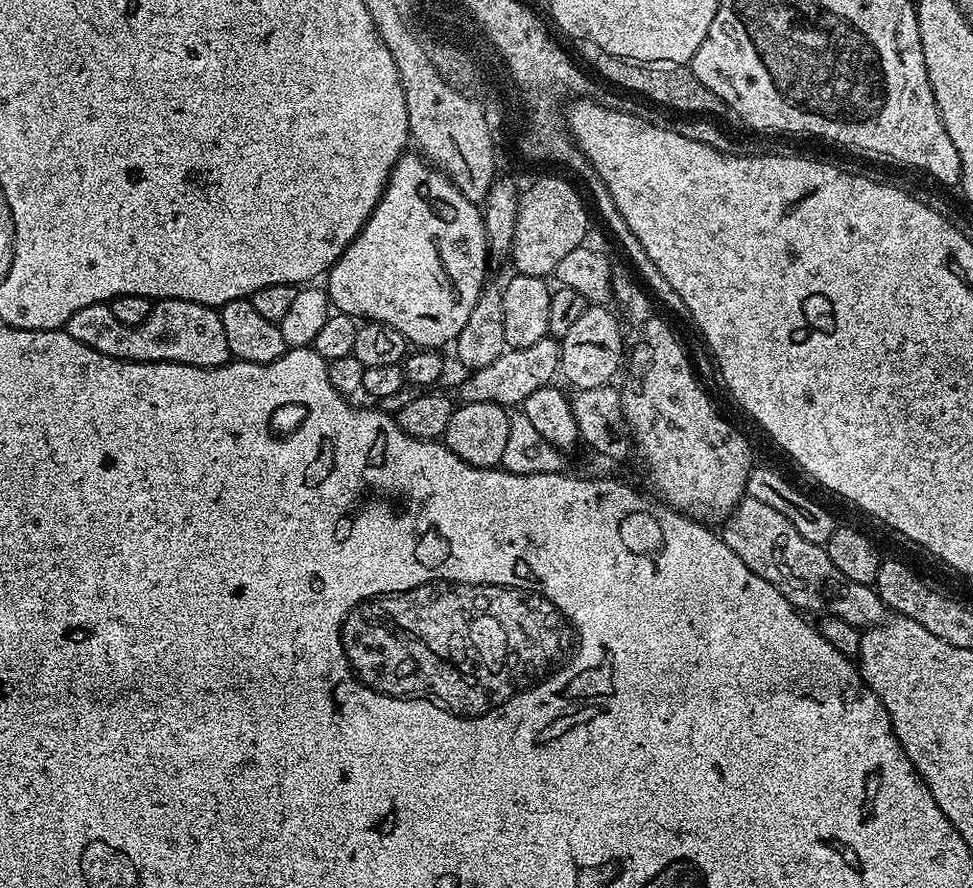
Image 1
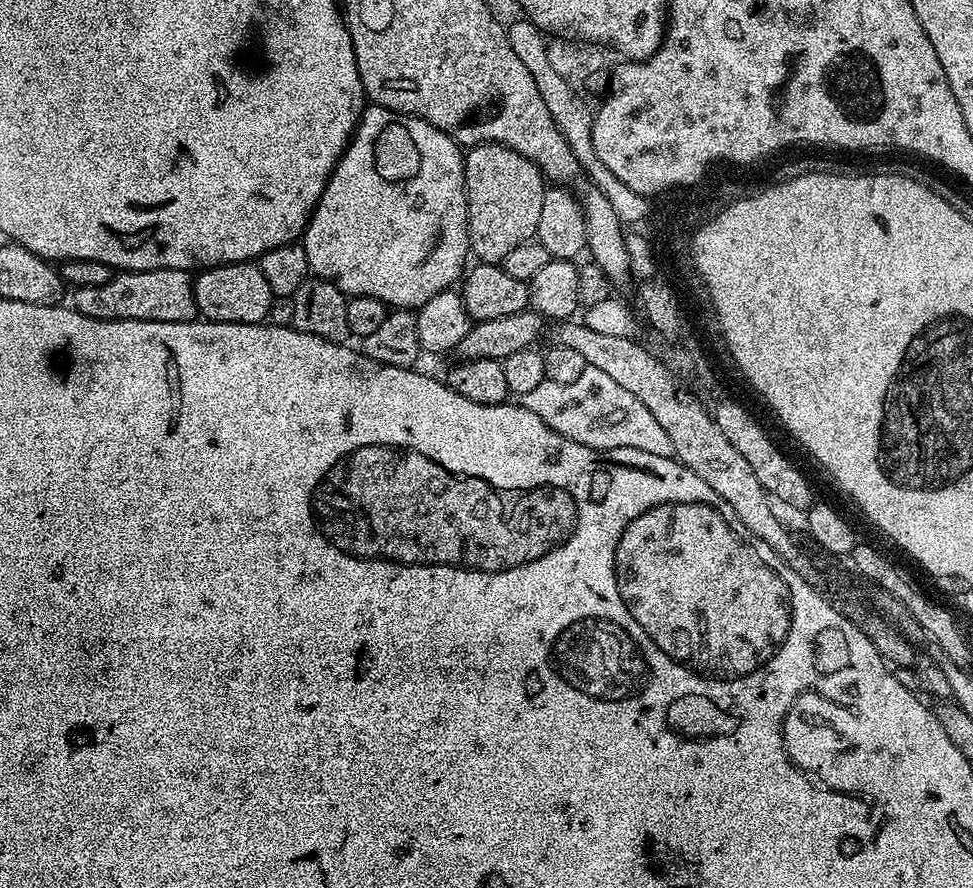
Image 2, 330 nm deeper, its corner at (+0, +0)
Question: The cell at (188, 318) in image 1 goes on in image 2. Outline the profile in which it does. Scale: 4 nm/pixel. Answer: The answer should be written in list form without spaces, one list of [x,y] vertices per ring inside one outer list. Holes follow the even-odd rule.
[[[182,270],[117,271],[110,282],[102,286],[82,286],[75,289],[71,296],[71,307],[90,318],[99,320],[190,322],[198,316],[193,273]]]

